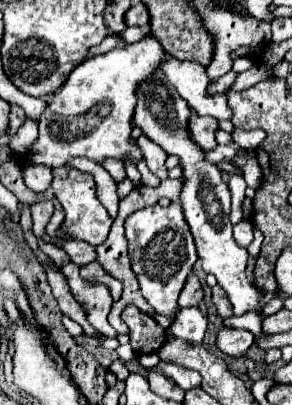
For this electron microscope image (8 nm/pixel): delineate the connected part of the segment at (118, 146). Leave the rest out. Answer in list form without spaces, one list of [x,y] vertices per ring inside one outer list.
[[[146,35],[144,39],[140,39],[136,43],[126,43],[124,47],[112,49],[104,55],[96,55],[96,57],[90,57],[84,63],[80,63],[70,73],[70,77],[62,85],[62,89],[54,93],[52,103],[48,103],[46,111],[42,113],[42,119],[38,121],[40,137],[26,153],[24,165],[40,163],[40,165],[48,165],[48,167],[62,167],[72,157],[88,157],[92,161],[100,161],[104,157],[122,159],[126,155],[138,163],[142,159],[142,151],[128,143],[128,137],[134,127],[132,117],[134,117],[134,107],[136,107],[136,91],[138,91],[140,83],[148,81],[166,59],[168,59],[168,55],[166,55],[164,47],[156,41],[156,37]]]

